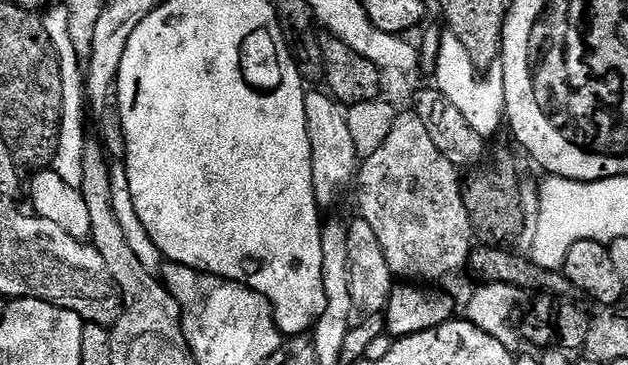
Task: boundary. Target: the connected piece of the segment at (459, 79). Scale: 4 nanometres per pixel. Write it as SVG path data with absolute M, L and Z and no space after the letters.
M451 32L441 36L439 55L433 66L435 85L455 107L462 112L469 126L480 137L491 139L501 127L505 111L505 76L499 63L491 65L487 71L487 81L481 81L477 76L477 68L467 52L467 47Z

